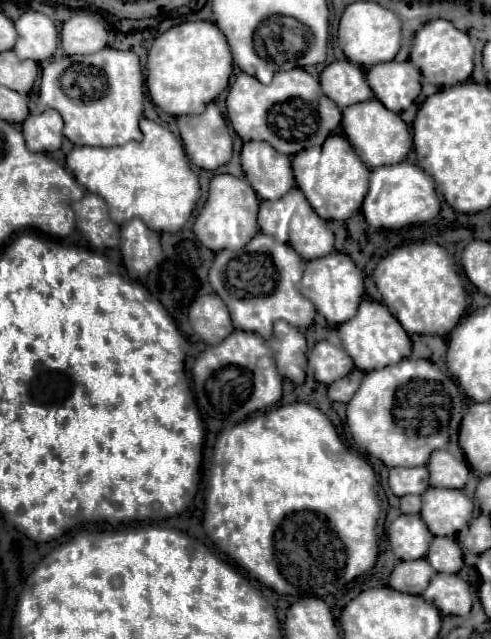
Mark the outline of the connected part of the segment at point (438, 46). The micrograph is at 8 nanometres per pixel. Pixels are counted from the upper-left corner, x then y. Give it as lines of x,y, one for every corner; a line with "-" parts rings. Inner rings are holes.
432,20
432,22
424,24
424,28
420,32
416,32
414,46
412,46
412,52
410,52
410,62
416,68
420,68
422,76
428,82
432,82
440,88
466,82
472,74
472,68
474,68
472,58
474,58
474,46
468,38
468,34
458,30
448,20

